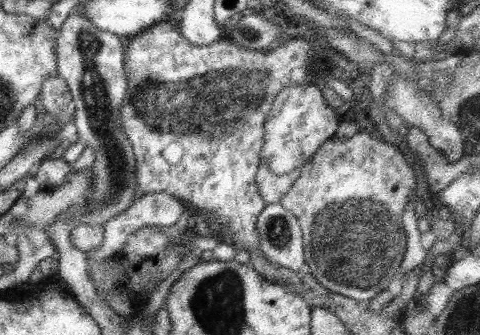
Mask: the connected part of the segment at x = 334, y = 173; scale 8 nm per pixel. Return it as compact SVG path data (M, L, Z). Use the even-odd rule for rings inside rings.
M357 132L344 140L331 138L322 142L280 198L279 204L295 216L300 226L305 270L331 294L367 303L386 290L388 282L399 275L398 267L405 250L405 234L400 219L416 187L410 163L401 147L381 142L376 134Z

